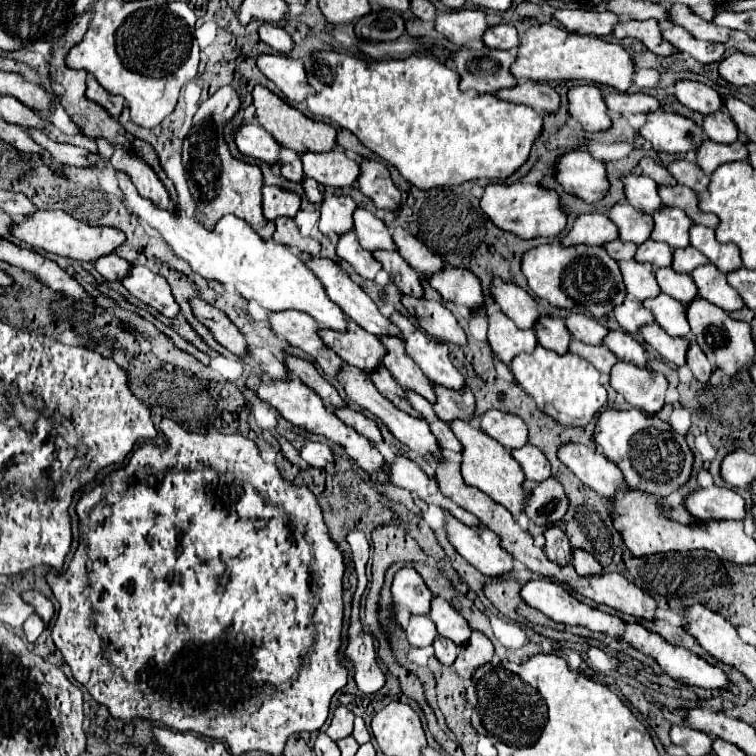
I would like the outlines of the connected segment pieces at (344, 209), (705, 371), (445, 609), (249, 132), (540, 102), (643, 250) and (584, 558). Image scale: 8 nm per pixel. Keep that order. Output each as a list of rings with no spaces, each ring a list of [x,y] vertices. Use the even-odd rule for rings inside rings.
[[[334,195],[322,201],[320,231],[324,235],[342,235],[352,229],[352,213],[356,203],[348,195]]]
[[[692,343],[688,347],[688,351],[686,351],[686,363],[688,363],[688,367],[692,369],[692,373],[694,373],[694,377],[698,381],[708,381],[710,379],[712,365],[710,365],[710,361],[706,359],[706,355],[702,353],[702,349],[696,343]]]
[[[434,597],[428,617],[436,623],[438,633],[446,639],[452,639],[456,645],[464,645],[472,635],[468,621],[448,601],[442,601],[442,597]]]
[[[242,125],[234,131],[234,143],[246,157],[260,159],[264,163],[280,163],[280,143],[260,125]]]
[[[518,81],[510,89],[498,89],[496,97],[504,101],[528,105],[536,113],[556,111],[560,107],[558,93],[548,83],[538,83],[538,81]]]
[[[648,239],[642,245],[638,245],[634,259],[636,261],[648,261],[654,267],[670,267],[672,249],[666,243],[658,243],[654,239]]]
[[[582,549],[574,551],[572,565],[580,575],[602,575],[602,565],[590,553],[586,553]]]

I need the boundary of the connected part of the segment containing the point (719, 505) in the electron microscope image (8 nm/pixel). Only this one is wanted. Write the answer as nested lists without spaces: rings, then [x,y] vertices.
[[[716,485],[696,489],[682,503],[698,519],[738,519],[742,521],[746,515],[744,499],[736,491],[726,489],[726,487],[716,487]]]

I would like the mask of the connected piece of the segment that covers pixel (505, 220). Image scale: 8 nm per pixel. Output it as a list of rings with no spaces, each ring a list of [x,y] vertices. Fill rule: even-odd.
[[[490,183],[484,187],[480,207],[498,229],[510,231],[510,233],[514,233],[518,237],[526,237],[526,239],[554,237],[566,227],[566,215],[560,209],[560,201],[558,201],[556,191],[542,189],[540,185]]]

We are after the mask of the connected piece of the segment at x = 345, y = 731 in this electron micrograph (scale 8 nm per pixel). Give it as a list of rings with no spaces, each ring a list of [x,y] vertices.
[[[340,705],[340,707],[334,711],[332,723],[330,723],[330,727],[328,727],[326,733],[328,733],[334,741],[338,741],[338,739],[342,739],[342,737],[348,737],[348,735],[352,733],[352,729],[354,729],[354,713]]]

